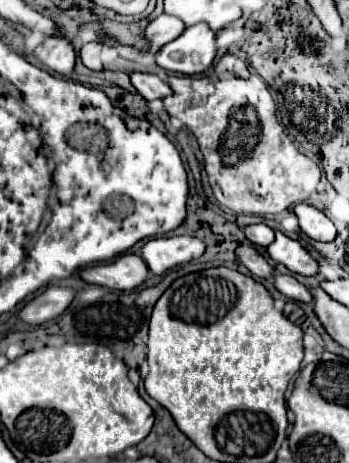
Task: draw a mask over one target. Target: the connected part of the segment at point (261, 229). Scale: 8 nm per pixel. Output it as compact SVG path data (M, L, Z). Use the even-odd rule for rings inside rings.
M250 224L250 226L244 228L244 234L246 234L246 238L248 238L252 244L268 246L268 242L272 242L274 230L268 228L266 224Z

